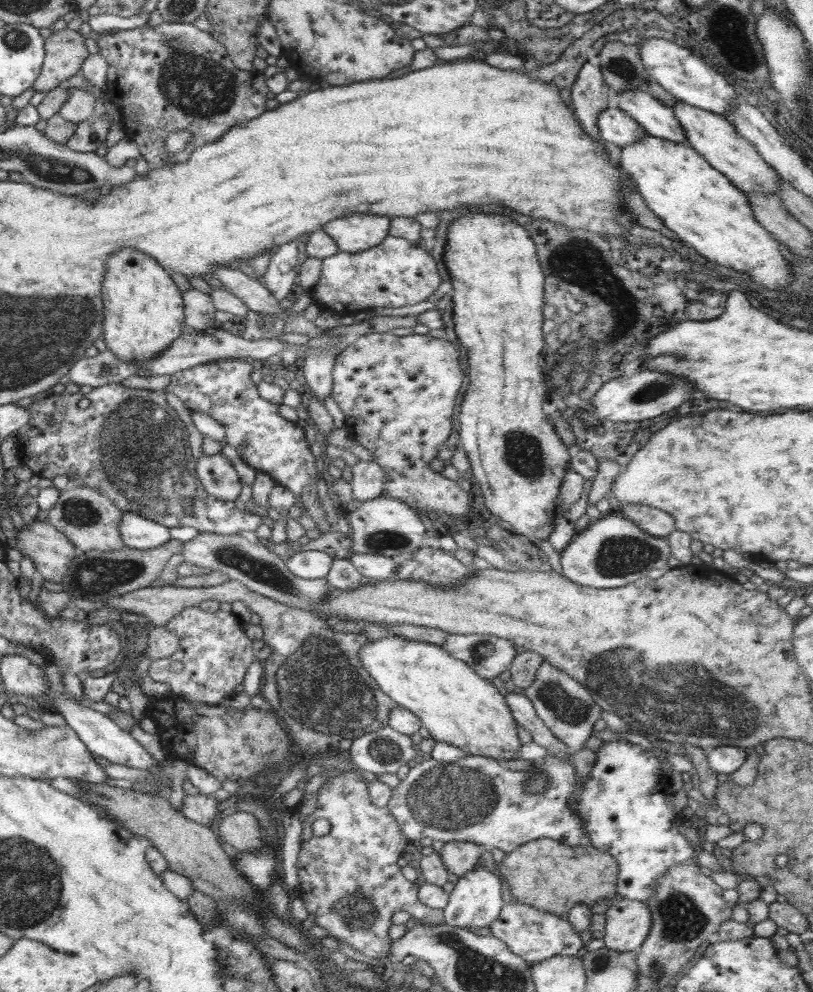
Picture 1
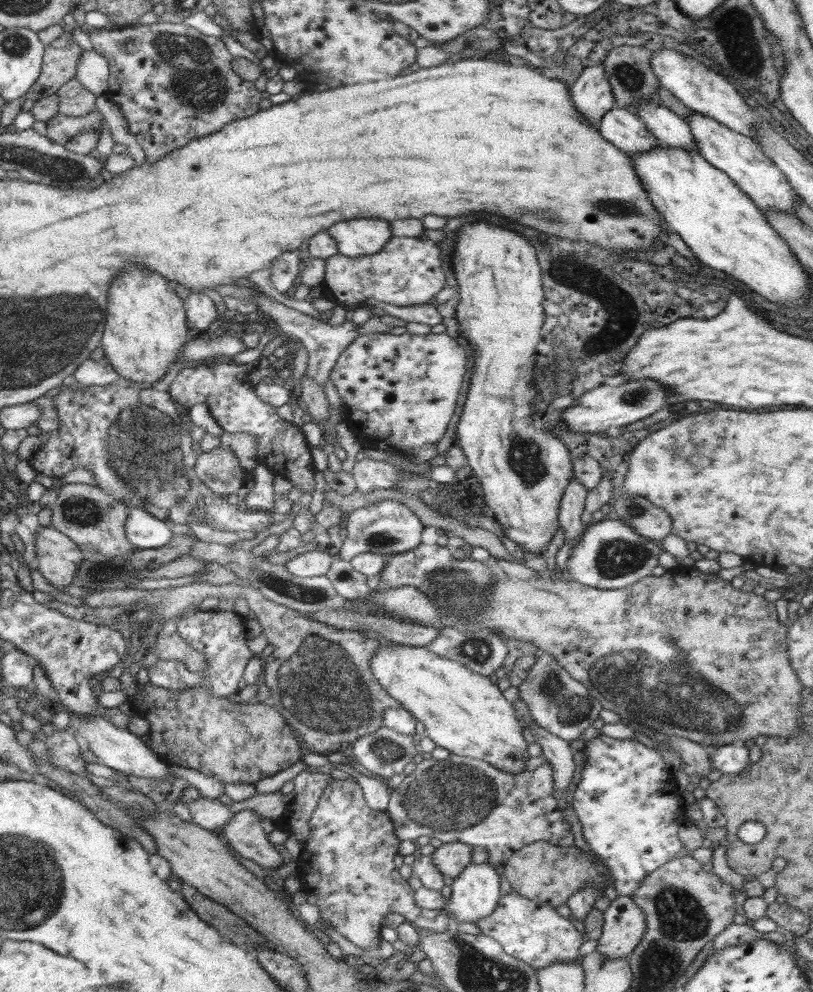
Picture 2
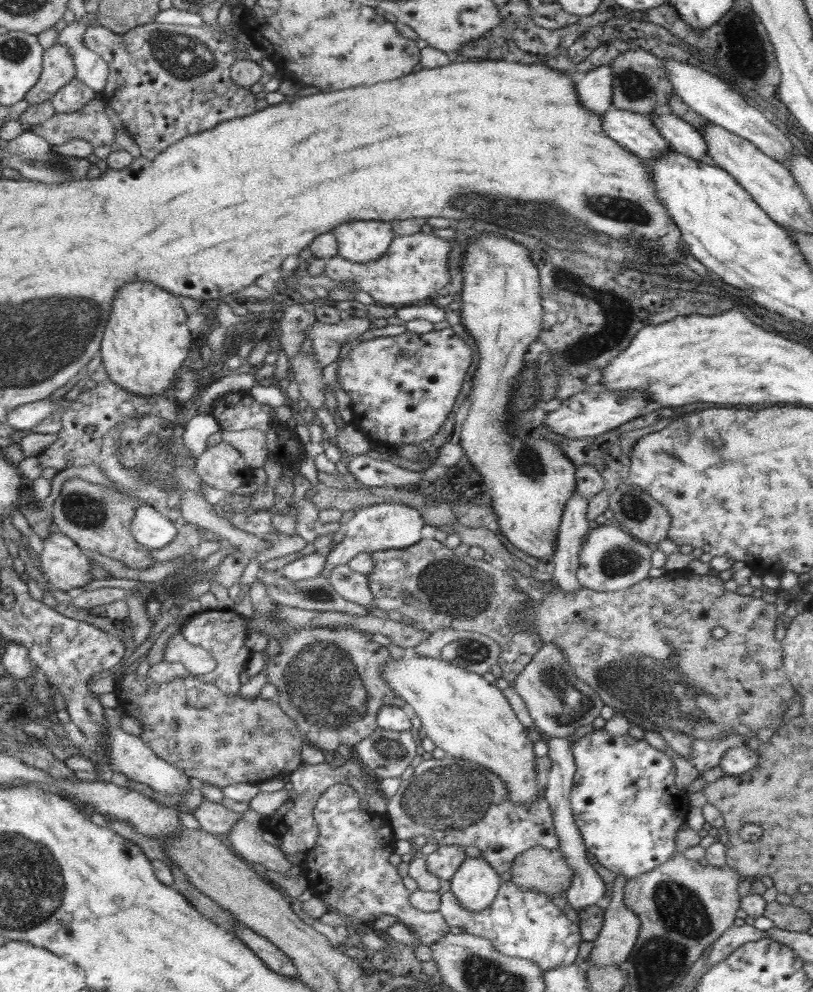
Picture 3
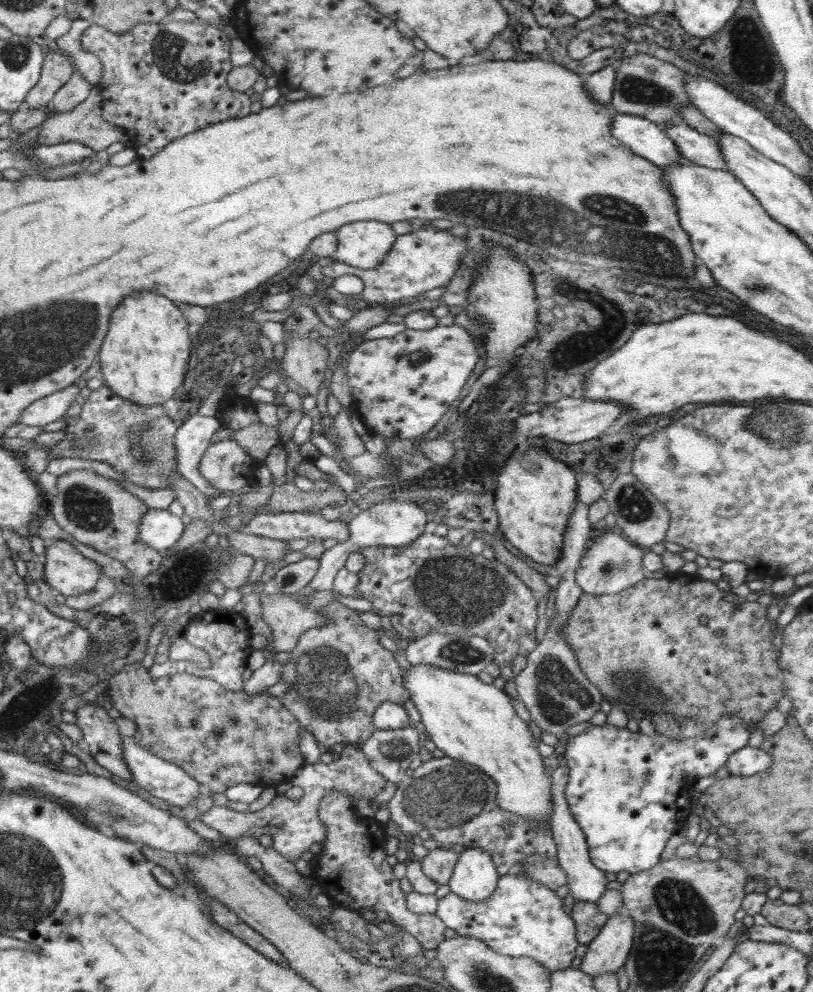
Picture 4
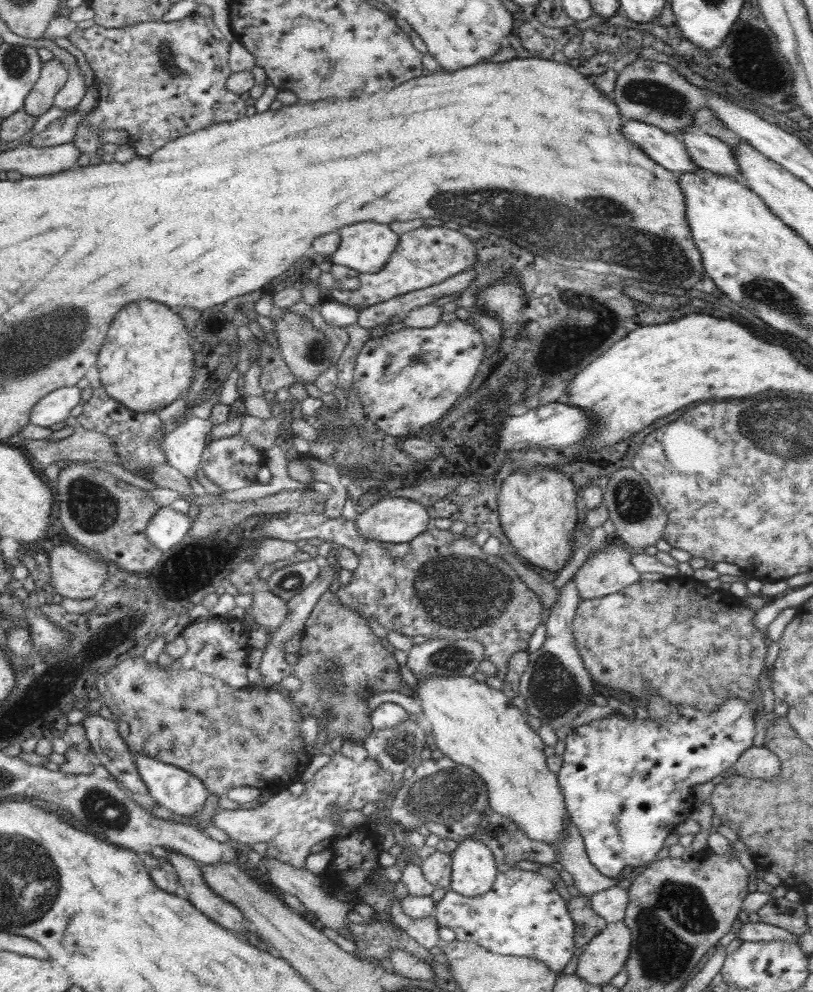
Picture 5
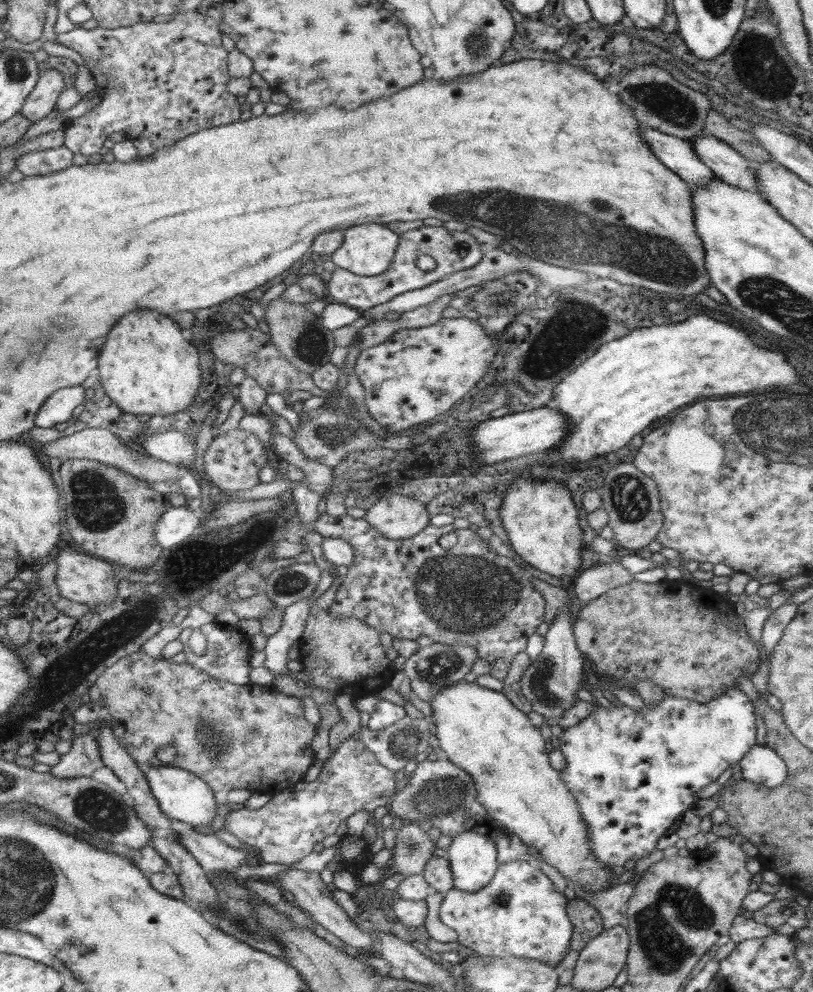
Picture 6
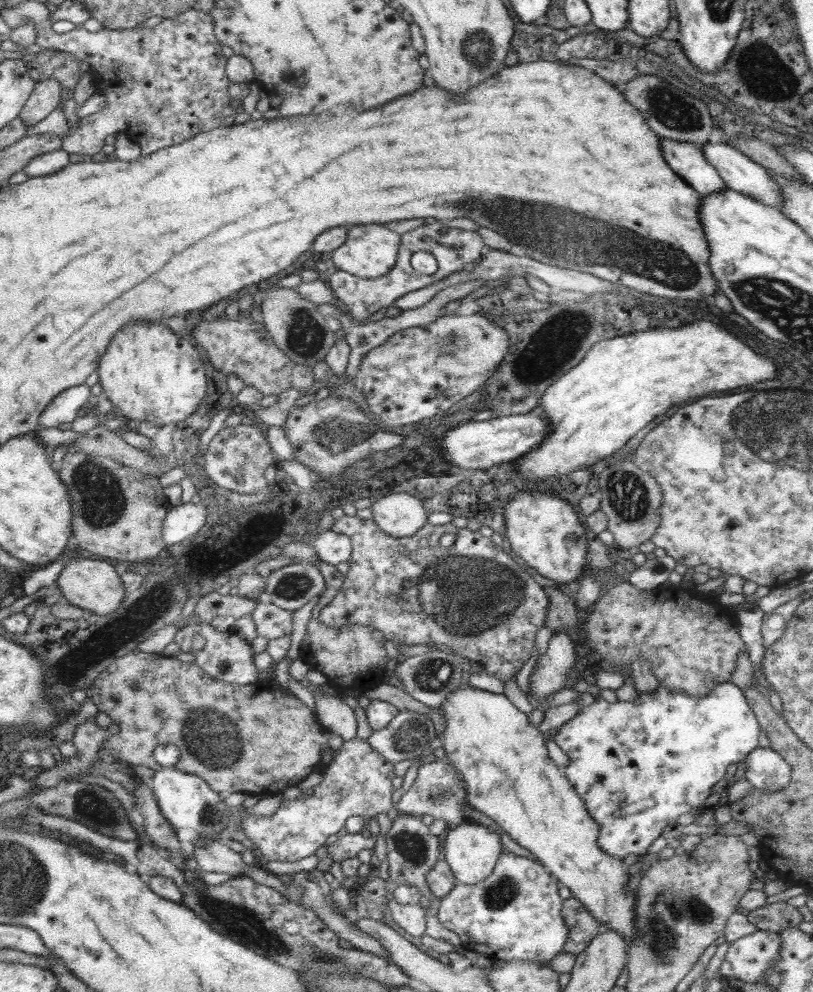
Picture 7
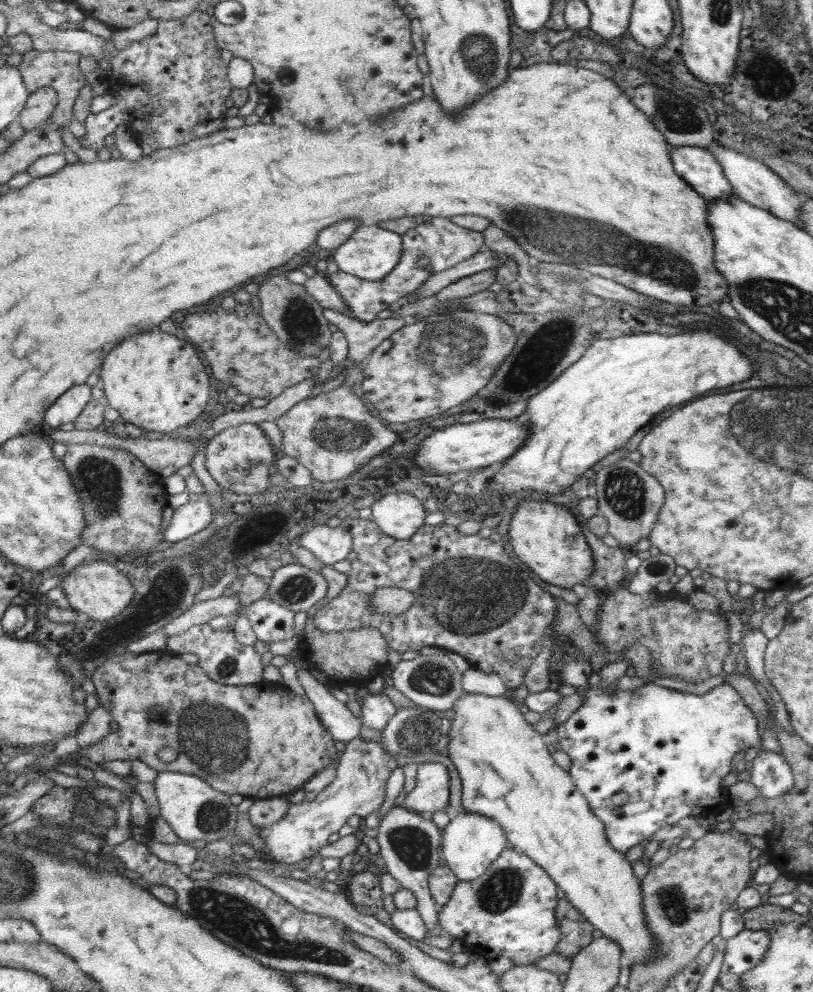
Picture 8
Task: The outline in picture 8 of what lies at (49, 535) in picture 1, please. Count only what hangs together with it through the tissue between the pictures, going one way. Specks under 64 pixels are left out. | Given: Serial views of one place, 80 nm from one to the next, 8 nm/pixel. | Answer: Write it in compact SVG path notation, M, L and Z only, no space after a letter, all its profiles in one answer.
M112 559L81 562L62 575L59 586L63 588L72 609L98 622L118 616L132 602L135 593L130 579L118 570Z

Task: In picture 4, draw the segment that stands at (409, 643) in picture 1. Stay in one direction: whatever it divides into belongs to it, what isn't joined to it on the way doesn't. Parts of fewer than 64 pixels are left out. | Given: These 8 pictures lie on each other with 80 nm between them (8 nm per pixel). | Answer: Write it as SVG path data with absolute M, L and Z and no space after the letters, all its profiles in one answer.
M411 664L407 674L403 673L403 685L408 690L408 700L412 701L421 714L420 728L429 740L436 744L446 756L467 764L474 764L497 784L496 804L502 809L520 815L527 820L550 823L551 776L545 771L543 757L538 751L538 743L529 725L520 717L510 698L502 689L492 683L487 684L477 675L462 674L455 670L444 670L431 664Z

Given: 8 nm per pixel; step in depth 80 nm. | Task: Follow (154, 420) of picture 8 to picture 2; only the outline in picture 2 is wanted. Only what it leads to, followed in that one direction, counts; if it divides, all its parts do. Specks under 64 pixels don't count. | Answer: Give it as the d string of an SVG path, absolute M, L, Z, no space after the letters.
M134 266L112 280L108 294L108 320L101 346L104 357L119 374L121 382L129 380L154 386L170 370L181 355L185 342L190 339L184 300L176 295L174 286L173 280L157 272Z

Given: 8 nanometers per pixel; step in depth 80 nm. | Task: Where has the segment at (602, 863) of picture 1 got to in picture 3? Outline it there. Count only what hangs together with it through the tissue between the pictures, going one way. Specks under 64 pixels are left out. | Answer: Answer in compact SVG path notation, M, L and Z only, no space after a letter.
M535 846L521 852L510 867L511 881L526 892L542 893L550 900L570 888L573 870L559 849Z

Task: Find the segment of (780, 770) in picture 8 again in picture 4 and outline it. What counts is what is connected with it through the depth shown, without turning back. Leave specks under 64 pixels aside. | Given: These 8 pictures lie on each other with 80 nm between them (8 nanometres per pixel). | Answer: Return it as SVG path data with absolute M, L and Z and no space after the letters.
M746 745L733 752L725 766L736 777L752 777L759 772L767 772L772 763L771 756L760 747Z

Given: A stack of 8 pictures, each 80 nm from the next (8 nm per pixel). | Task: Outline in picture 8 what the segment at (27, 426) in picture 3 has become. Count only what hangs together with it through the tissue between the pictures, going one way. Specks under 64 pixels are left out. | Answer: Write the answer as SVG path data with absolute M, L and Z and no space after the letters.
M86 383L74 385L64 394L61 394L52 406L48 408L44 416L44 422L48 424L48 429L57 428L66 423L74 423L76 418L82 413L86 404L90 402L91 386Z

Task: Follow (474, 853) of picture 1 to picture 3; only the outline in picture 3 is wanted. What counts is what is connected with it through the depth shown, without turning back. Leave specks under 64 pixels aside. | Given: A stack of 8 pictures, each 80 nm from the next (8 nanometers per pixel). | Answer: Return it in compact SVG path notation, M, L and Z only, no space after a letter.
M446 844L439 845L437 850L423 857L428 872L436 875L439 880L450 880L464 862L466 853L462 846Z

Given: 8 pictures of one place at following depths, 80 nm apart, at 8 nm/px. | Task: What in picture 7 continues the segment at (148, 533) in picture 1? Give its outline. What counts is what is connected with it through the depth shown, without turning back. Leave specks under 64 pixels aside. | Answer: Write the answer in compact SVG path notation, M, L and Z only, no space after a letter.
M202 502L180 503L166 513L162 536L166 544L176 544L196 534L206 524Z

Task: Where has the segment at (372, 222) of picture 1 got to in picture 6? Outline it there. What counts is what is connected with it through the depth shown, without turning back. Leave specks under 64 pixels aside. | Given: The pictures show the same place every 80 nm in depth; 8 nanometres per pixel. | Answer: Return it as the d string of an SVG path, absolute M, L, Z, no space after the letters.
M354 225L343 230L342 244L332 253L331 260L337 267L345 268L358 276L376 276L392 264L398 243L399 234L392 232L386 225Z

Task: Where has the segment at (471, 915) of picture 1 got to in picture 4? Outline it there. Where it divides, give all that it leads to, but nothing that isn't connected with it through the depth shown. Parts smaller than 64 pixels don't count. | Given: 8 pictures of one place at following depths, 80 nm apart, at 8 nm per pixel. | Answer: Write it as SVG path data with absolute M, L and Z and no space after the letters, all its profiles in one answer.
M470 847L459 854L448 888L468 902L482 902L498 888L498 879L492 857L481 848Z

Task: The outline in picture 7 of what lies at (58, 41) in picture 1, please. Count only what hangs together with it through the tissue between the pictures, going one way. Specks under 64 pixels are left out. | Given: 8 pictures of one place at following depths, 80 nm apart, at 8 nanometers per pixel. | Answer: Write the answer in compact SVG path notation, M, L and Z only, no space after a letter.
M46 79L36 83L19 117L28 126L44 120L52 110L60 106L61 92L62 85L56 79Z

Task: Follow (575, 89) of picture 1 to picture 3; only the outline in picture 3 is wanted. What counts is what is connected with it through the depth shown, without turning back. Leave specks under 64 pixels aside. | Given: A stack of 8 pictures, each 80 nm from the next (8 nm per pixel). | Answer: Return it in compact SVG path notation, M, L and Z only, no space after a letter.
M610 65L588 70L588 73L576 78L575 89L580 102L598 116L613 106L612 70Z

